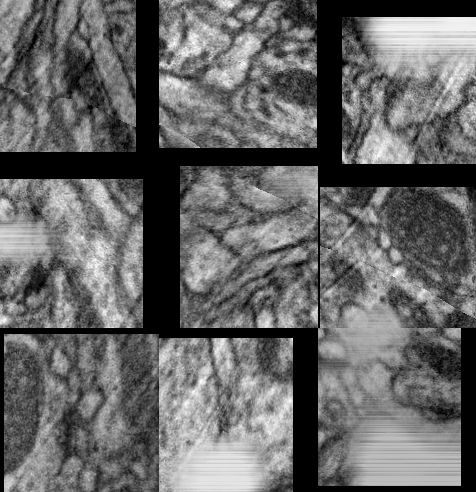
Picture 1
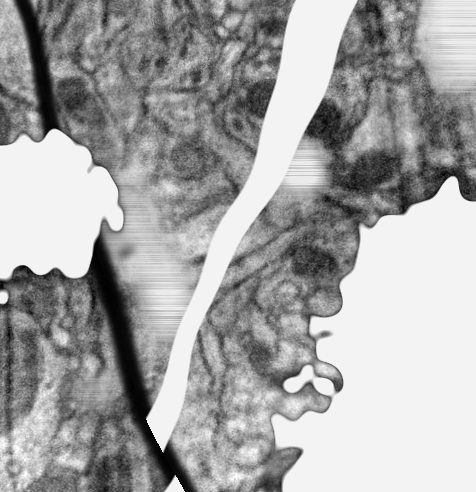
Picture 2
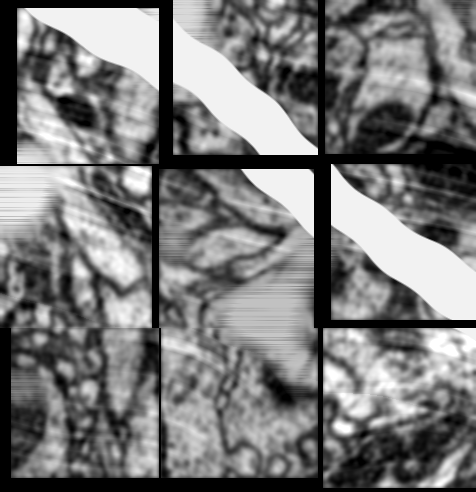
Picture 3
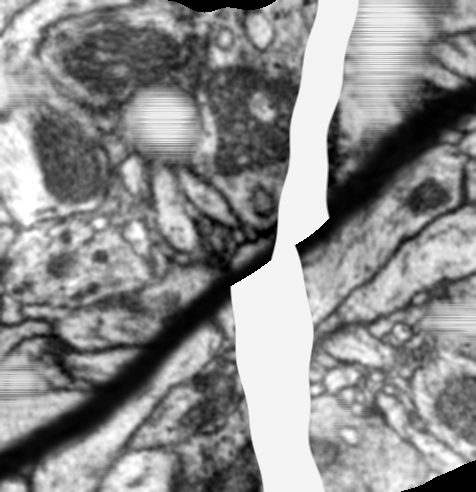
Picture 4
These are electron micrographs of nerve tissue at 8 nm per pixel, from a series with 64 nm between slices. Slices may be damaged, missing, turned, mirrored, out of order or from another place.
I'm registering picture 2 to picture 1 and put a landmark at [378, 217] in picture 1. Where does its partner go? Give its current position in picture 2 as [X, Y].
[387, 202]

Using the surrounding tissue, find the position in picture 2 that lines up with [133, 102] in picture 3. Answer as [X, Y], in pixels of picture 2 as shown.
[124, 81]

